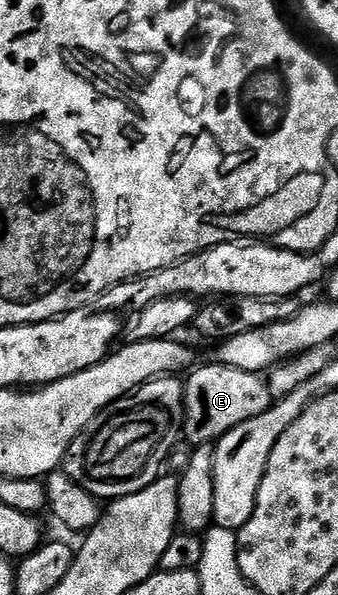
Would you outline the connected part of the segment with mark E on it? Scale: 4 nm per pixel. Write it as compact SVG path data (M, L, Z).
M221 364L214 366L195 365L185 375L182 388L182 428L183 439L190 441L191 447L217 444L232 428L268 412L272 405L269 383L262 374L244 372Z

